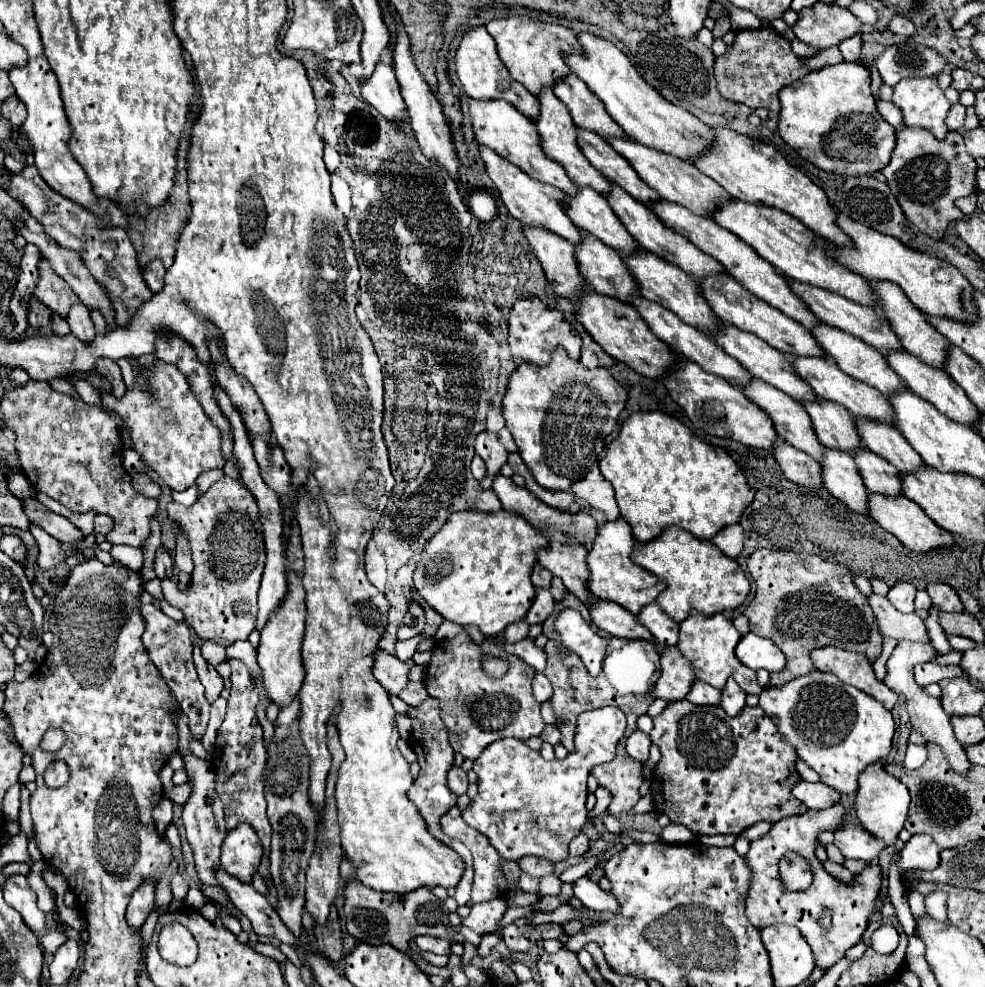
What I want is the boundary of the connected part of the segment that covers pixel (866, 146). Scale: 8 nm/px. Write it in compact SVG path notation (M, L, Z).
M839 62L825 66L807 74L805 78L783 86L779 90L781 112L779 112L779 134L781 138L805 160L815 164L825 172L835 172L843 176L875 174L889 164L891 152L895 148L895 128L887 124L877 112L875 98L871 96L869 70L859 62Z

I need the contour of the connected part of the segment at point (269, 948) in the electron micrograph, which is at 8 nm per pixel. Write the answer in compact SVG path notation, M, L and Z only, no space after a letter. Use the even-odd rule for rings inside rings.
M257 943L251 946L253 946L253 948L257 950L257 952L273 958L280 964L285 964L285 962L287 961L287 957L281 952L281 950L271 944Z

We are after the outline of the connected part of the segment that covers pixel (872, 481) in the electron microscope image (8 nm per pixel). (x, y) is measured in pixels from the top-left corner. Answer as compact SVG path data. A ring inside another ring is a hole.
M859 448L851 456L869 492L901 494L901 482L897 476L899 472L891 462L885 462L885 458L873 454L869 448Z

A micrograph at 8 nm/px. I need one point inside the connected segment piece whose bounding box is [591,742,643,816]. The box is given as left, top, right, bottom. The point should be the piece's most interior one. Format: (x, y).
(622, 776)

